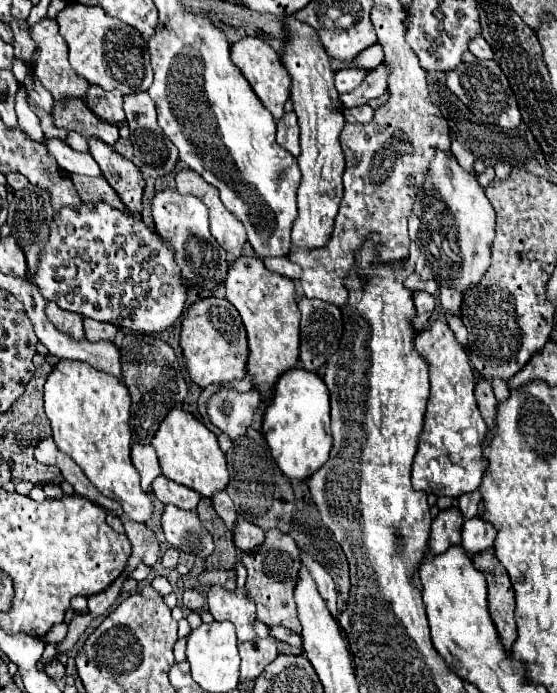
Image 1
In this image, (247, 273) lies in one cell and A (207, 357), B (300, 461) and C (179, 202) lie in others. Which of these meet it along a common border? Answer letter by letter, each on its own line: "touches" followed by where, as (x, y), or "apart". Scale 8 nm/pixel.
A: touches (243, 327)
B: touches (277, 382)
C: touches (227, 272)

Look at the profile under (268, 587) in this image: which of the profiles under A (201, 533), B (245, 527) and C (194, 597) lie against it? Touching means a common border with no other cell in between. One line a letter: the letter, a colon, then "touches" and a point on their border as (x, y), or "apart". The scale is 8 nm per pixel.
A: apart
B: touches (258, 547)
C: apart

